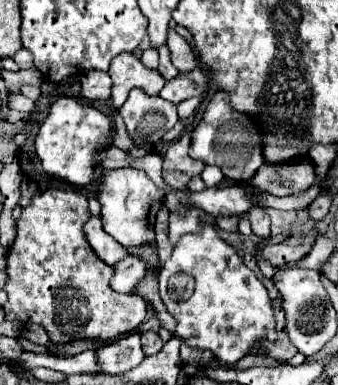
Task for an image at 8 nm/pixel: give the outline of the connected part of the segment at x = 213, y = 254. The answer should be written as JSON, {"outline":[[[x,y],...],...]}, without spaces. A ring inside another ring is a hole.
{"outline":[[[205,226],[199,234],[187,234],[183,240],[179,240],[173,256],[161,266],[159,292],[167,310],[179,322],[175,336],[189,342],[189,346],[213,350],[221,362],[237,362],[247,354],[253,342],[261,342],[263,336],[267,336],[269,342],[275,342],[275,320],[267,288],[243,264],[235,248],[217,236],[213,226]],[[175,272],[185,272],[195,278],[195,290],[185,302],[169,298],[167,284],[169,276]]]}

